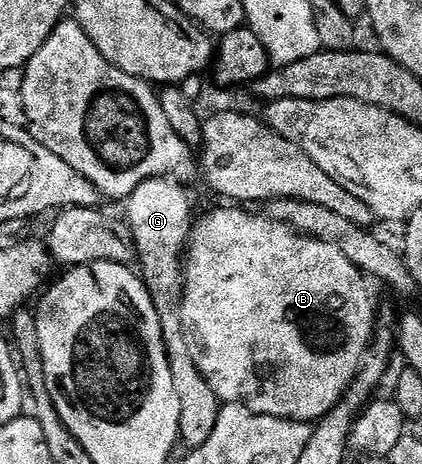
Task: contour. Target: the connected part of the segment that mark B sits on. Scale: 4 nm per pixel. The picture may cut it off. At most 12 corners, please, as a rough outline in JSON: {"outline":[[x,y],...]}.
{"outline":[[192,227],[184,330],[221,403],[315,423],[374,337],[334,244]]}

